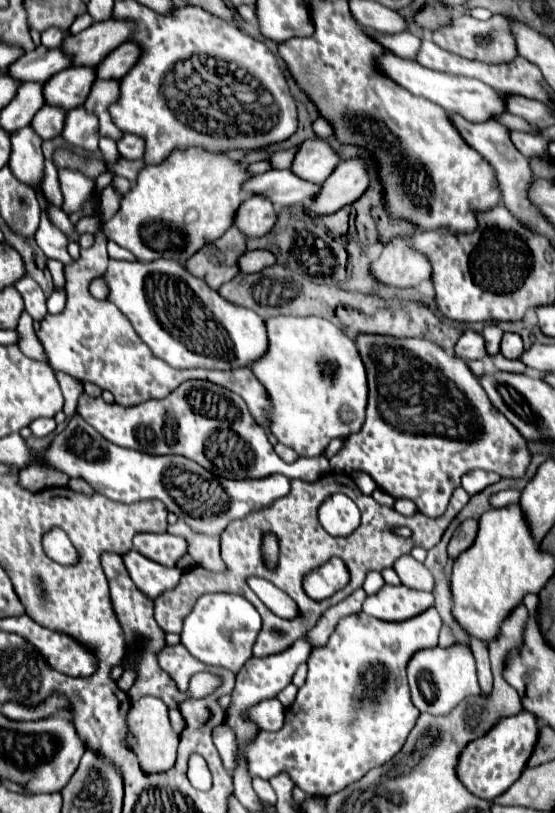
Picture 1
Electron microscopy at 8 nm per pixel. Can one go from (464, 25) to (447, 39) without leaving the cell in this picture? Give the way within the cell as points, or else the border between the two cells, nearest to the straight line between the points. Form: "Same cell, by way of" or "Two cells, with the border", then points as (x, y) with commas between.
Same cell, by way of (455, 31)

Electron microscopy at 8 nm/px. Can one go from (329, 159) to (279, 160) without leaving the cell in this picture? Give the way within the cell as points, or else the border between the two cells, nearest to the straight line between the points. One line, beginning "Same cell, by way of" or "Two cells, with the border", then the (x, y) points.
Two cells, with the border (290, 169), (291, 164), (293, 164), (293, 158), (295, 158), (295, 154), (297, 154), (297, 150), (299, 150), (299, 146), (301, 146), (301, 144)

